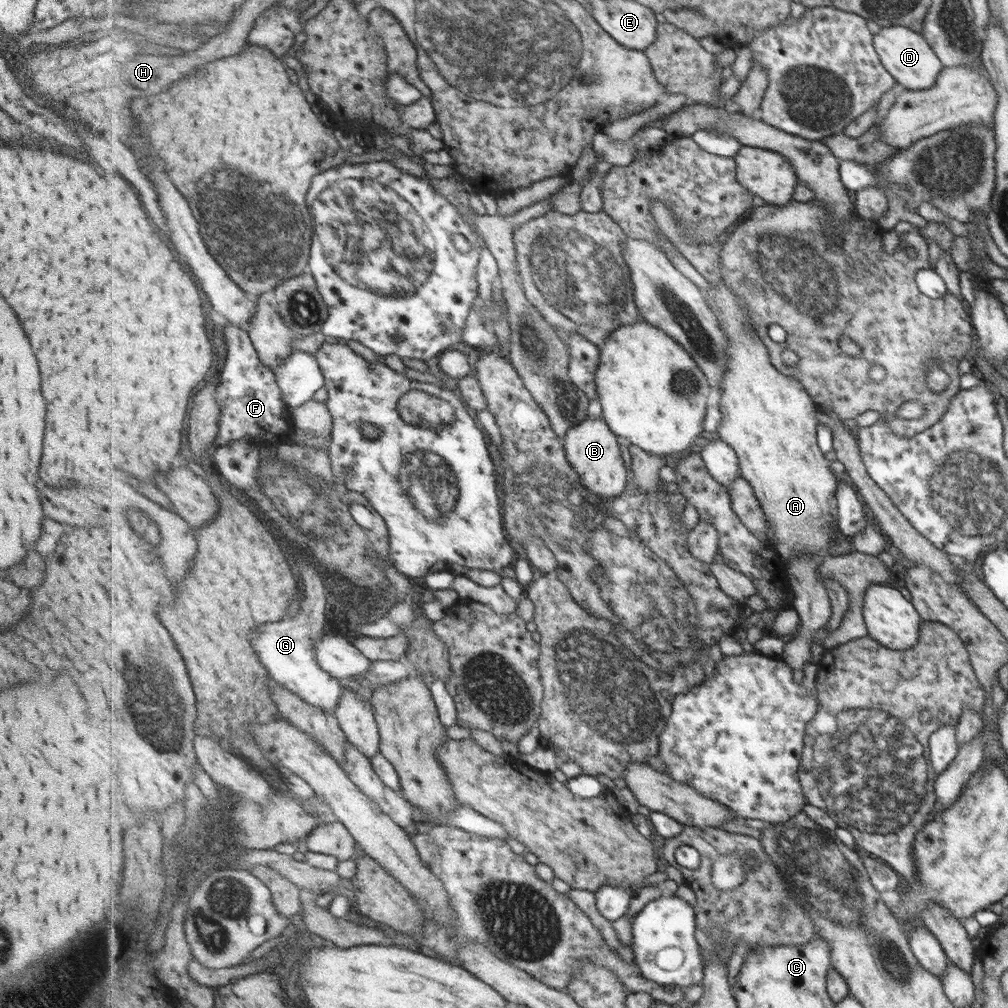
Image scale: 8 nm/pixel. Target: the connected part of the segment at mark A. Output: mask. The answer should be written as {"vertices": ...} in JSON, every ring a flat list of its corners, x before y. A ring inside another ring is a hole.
{"vertices":[[726,282,713,285,706,295,713,313,719,318,721,327,726,331,730,345,726,348,726,371,722,382,722,393,718,408,722,420,717,427,716,436,730,444,737,452,742,476,755,489,760,498,766,518,773,527,775,540,779,542,774,549,783,562,803,553,818,553,829,540,827,526,833,520,829,498,836,489,835,476,829,472,823,454,815,446,815,427,818,419,811,396,805,394,802,383,789,375,784,375,771,362,770,350,763,342,758,330,751,324,751,314,747,305,739,299]]}

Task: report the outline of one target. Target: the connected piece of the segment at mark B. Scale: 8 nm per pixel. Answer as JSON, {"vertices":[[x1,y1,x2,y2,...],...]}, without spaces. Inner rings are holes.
{"vertices":[[588,416,581,424,571,427,564,438,567,459,579,473,580,483,600,497,619,497,631,484,631,472,625,466,619,448,621,441,602,416]]}

